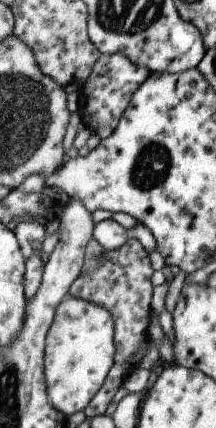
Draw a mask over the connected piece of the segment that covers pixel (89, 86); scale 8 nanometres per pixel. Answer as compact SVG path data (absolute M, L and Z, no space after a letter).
M122 54L100 55L90 76L78 92L81 122L101 139L108 138L117 127L119 120L130 104L138 87L150 76L151 72L143 66L130 62Z

